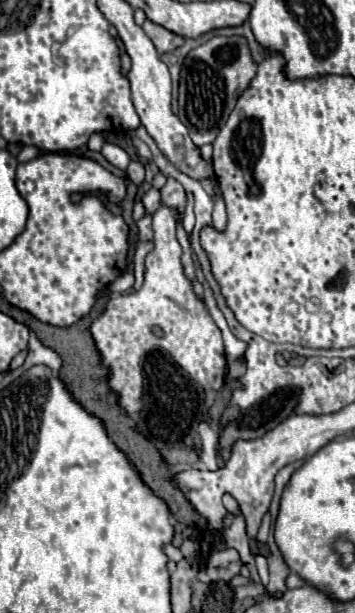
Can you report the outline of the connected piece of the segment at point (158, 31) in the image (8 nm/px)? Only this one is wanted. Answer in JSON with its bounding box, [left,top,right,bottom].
[142,19,184,55]

